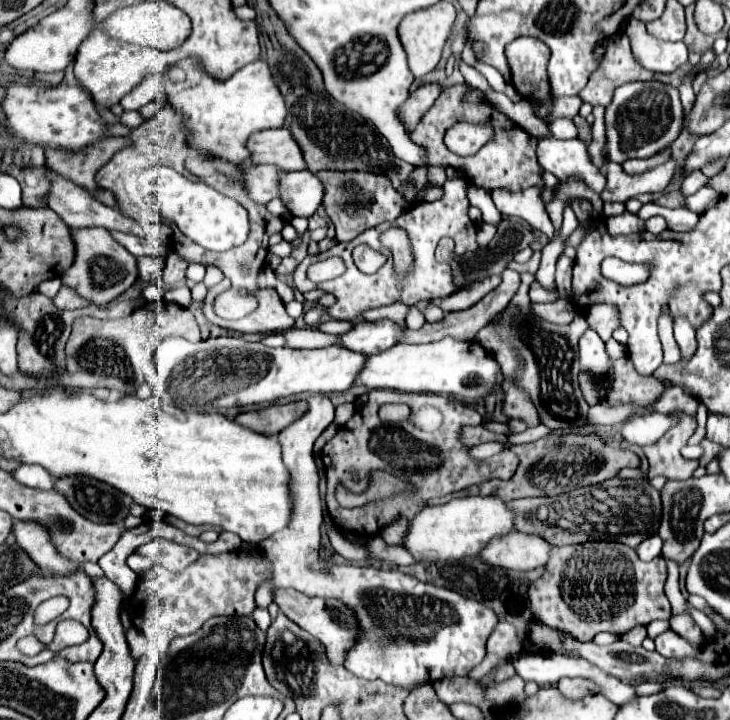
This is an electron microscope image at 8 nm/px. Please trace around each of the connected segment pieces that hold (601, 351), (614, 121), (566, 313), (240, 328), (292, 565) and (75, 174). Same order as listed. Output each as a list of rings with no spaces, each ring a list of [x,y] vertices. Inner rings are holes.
[[[587,330],[585,336],[579,340],[579,354],[581,354],[581,366],[587,370],[595,370],[599,374],[605,374],[611,370],[611,360],[605,352],[605,342],[599,338],[597,332]]]
[[[627,82],[613,94],[611,104],[605,108],[607,128],[607,158],[623,164],[633,156],[653,156],[679,136],[683,128],[683,106],[679,90],[663,82]]]
[[[557,300],[553,304],[535,304],[531,302],[531,312],[539,318],[547,318],[553,324],[569,324],[575,318],[573,304],[567,300]]]
[[[223,280],[221,284],[217,284],[215,288],[209,290],[205,304],[203,304],[203,312],[205,316],[223,328],[229,330],[237,330],[237,332],[245,332],[245,334],[265,334],[265,332],[285,332],[289,330],[295,320],[291,316],[287,316],[283,302],[279,298],[279,294],[275,292],[275,288],[265,288],[265,290],[255,290],[255,298],[257,298],[257,308],[239,320],[223,320],[219,316],[215,316],[213,310],[213,302],[215,298],[229,288],[229,280]],[[275,324],[275,326],[273,326]]]
[[[313,394],[307,402],[307,414],[279,434],[283,464],[291,476],[289,490],[293,508],[289,526],[259,544],[263,554],[273,562],[273,578],[269,586],[259,586],[255,594],[257,608],[267,608],[273,601],[271,588],[295,588],[307,596],[339,598],[341,602],[347,602],[347,606],[353,606],[361,634],[357,636],[355,646],[345,654],[345,668],[365,680],[383,680],[411,690],[411,686],[433,684],[447,676],[467,676],[467,672],[485,658],[485,642],[497,624],[497,616],[491,608],[465,598],[455,590],[425,584],[399,570],[353,564],[337,566],[331,562],[327,562],[325,572],[313,570],[317,562],[323,562],[319,556],[323,514],[313,444],[333,422],[335,406],[323,394]]]
[[[103,138],[103,142],[95,142],[95,146],[91,146],[91,150],[83,150],[83,154],[63,154],[63,150],[51,150],[51,146],[45,146],[45,158],[51,170],[67,176],[77,186],[97,190],[95,172],[123,146],[127,146],[125,138]]]

